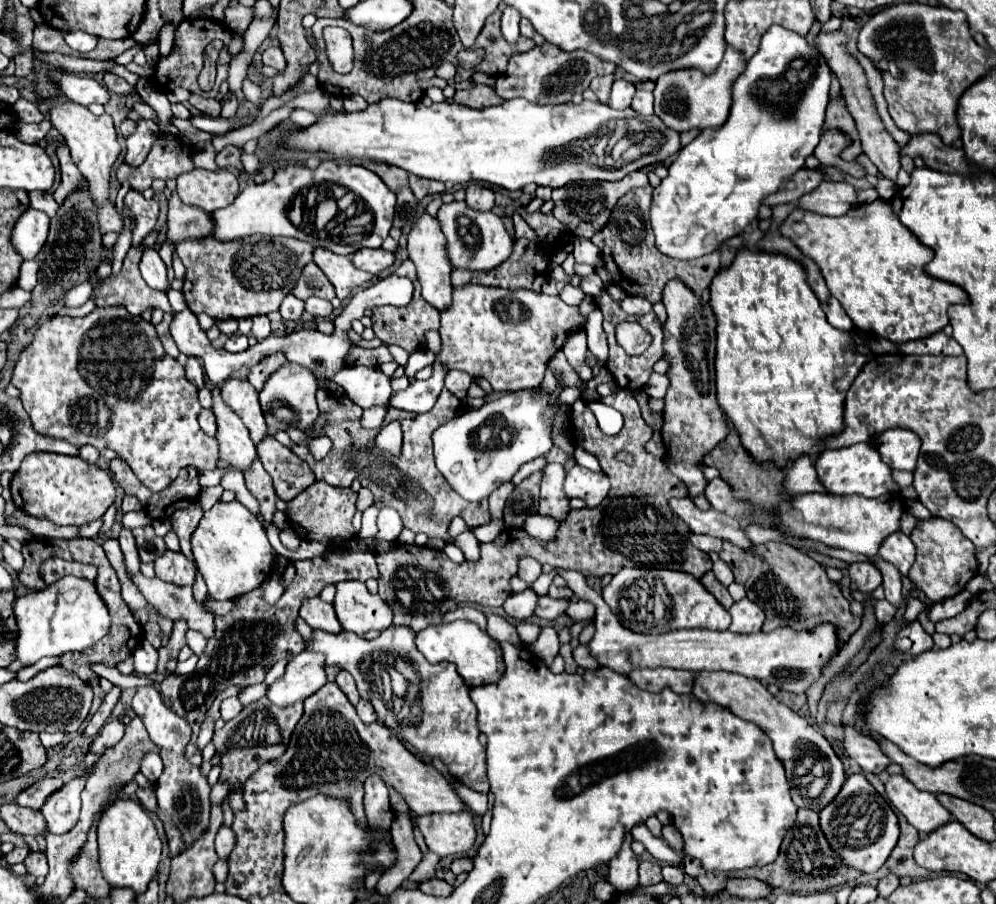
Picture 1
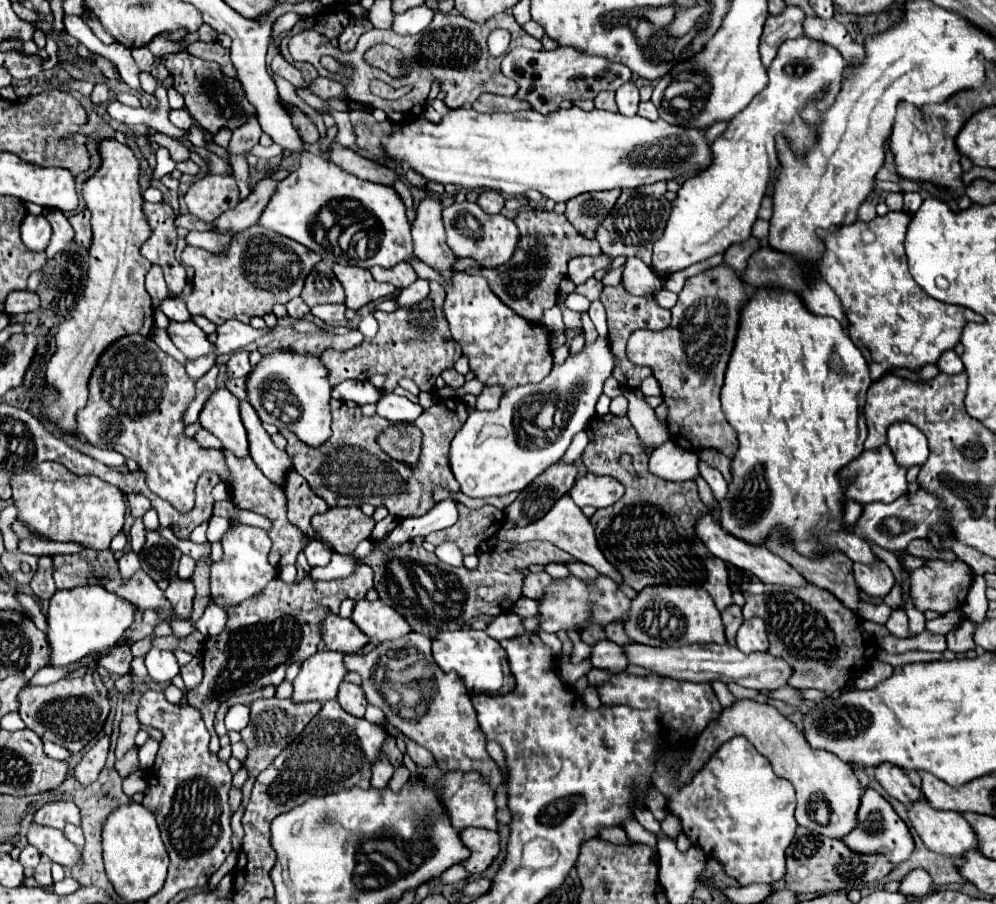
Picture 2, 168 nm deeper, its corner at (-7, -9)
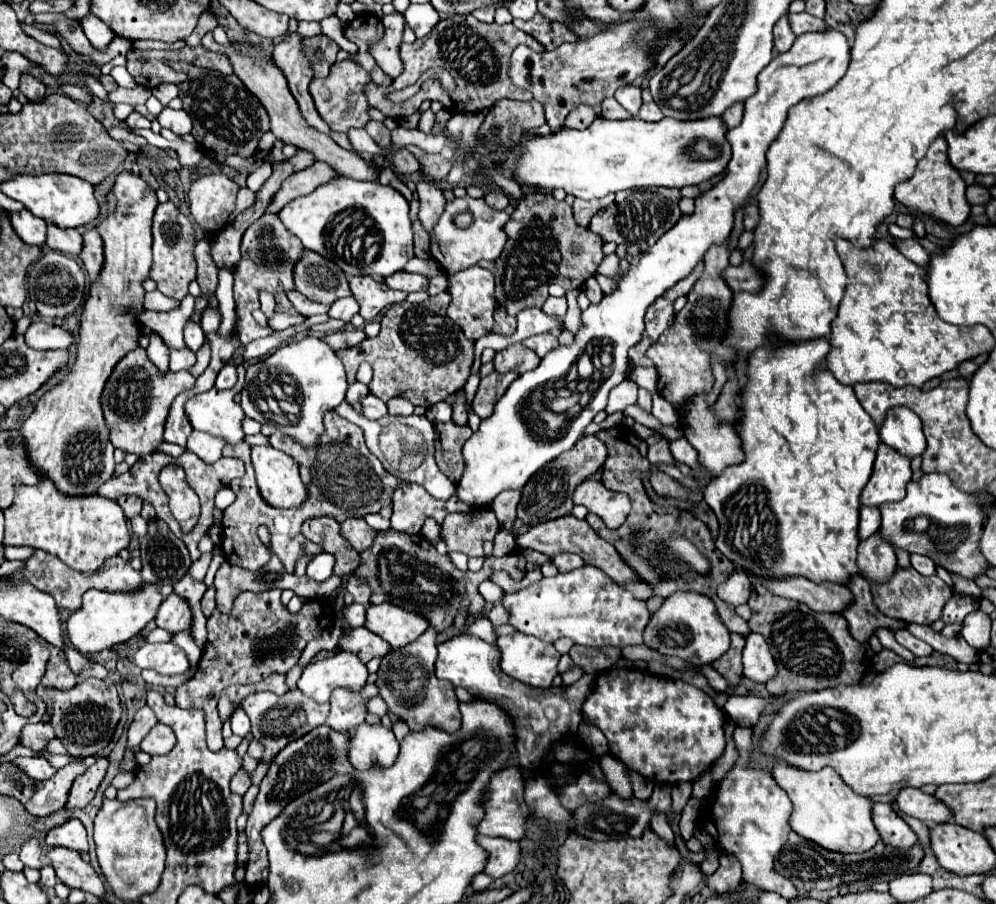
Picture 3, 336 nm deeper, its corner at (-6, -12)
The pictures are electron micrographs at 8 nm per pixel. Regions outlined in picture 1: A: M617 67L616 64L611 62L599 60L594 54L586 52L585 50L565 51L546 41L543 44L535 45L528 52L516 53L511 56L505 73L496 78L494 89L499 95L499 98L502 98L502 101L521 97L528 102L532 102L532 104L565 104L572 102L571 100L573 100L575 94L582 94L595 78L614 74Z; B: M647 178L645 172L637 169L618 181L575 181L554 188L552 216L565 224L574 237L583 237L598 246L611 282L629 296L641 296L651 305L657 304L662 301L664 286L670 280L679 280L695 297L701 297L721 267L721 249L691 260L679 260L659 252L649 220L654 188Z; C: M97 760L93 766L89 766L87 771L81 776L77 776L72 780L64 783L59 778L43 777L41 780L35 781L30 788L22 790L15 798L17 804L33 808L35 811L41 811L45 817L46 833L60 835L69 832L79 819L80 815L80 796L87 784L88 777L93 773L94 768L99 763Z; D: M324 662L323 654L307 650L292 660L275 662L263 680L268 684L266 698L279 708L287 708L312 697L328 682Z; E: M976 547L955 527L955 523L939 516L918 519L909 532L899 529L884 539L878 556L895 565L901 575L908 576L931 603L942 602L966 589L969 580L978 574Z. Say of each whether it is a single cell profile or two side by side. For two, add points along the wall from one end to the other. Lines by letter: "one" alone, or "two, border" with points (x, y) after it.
A: one
B: two, border (649, 185), (635, 188), (625, 193), (616, 202), (607, 222), (591, 240)
C: two, border (64, 785), (61, 785), (45, 800), (39, 808), (40, 810)
D: two, border (288, 660), (283, 673), (268, 685)
E: two, border (908, 532), (915, 548), (914, 560), (908, 570), (908, 575)

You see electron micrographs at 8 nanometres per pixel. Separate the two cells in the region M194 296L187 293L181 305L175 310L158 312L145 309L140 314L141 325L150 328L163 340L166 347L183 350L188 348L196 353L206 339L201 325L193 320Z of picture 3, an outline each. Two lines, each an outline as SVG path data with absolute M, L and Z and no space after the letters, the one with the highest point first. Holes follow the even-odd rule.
M187 293L181 305L175 310L158 312L145 309L140 314L141 325L150 328L163 340L166 347L183 350L187 348L184 339L184 324L189 317L194 316L194 296Z
M189 317L184 324L184 339L187 344L187 348L196 353L204 344L206 339L201 325L198 321L193 320L193 317Z

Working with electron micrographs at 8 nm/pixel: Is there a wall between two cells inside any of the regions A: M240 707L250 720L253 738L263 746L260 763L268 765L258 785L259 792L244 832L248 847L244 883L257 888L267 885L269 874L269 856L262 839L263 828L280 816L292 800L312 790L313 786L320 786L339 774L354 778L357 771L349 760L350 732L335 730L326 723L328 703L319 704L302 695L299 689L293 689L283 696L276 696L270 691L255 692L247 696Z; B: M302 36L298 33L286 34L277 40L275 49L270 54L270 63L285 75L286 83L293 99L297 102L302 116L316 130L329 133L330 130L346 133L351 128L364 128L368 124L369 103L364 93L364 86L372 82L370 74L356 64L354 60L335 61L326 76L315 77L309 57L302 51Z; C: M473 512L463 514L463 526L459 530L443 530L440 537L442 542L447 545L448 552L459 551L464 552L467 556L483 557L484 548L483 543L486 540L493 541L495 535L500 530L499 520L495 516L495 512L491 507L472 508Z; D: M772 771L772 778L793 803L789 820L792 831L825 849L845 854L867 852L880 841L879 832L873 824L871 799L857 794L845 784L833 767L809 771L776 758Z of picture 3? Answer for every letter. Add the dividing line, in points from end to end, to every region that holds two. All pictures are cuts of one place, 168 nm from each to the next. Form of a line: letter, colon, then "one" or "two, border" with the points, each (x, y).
A: two, border (326, 723), (317, 725), (303, 735), (293, 739), (272, 759), (269, 765)
B: two, border (316, 77), (310, 81), (308, 91), (316, 111), (330, 129)
C: one
D: one

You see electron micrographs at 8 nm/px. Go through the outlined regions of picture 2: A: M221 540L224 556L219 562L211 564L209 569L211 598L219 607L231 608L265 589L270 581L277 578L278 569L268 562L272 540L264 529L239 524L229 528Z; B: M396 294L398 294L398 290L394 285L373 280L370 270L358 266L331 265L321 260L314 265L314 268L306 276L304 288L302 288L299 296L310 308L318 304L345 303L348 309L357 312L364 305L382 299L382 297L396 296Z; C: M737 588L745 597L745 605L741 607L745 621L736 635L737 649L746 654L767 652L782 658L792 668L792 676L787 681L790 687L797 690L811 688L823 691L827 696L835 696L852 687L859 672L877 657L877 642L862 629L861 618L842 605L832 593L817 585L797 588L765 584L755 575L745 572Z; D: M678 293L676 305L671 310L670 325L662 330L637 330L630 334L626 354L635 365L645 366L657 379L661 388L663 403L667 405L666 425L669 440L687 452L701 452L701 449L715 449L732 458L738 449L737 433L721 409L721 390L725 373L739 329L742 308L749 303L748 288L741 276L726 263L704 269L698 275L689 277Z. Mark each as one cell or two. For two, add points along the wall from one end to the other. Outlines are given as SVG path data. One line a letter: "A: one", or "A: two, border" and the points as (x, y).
A: one
B: two, border (332, 265), (334, 276), (344, 291), (345, 302)
C: two, border (745, 620), (757, 616), (764, 623), (768, 640), (767, 652)
D: one

